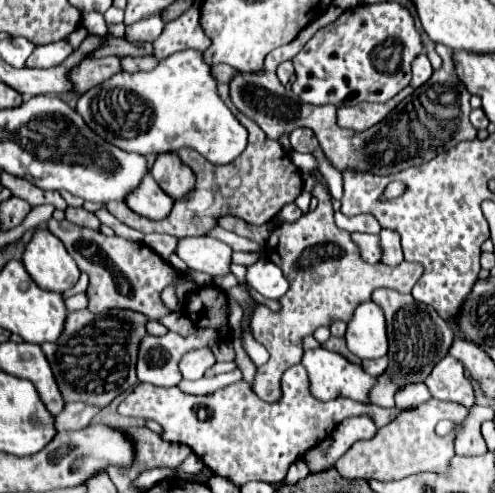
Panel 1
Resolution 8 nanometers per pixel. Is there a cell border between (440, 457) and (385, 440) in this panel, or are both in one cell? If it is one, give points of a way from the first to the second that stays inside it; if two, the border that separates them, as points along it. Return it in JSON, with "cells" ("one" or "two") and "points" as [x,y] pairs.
{"cells":"one","points":[[413,447]]}

